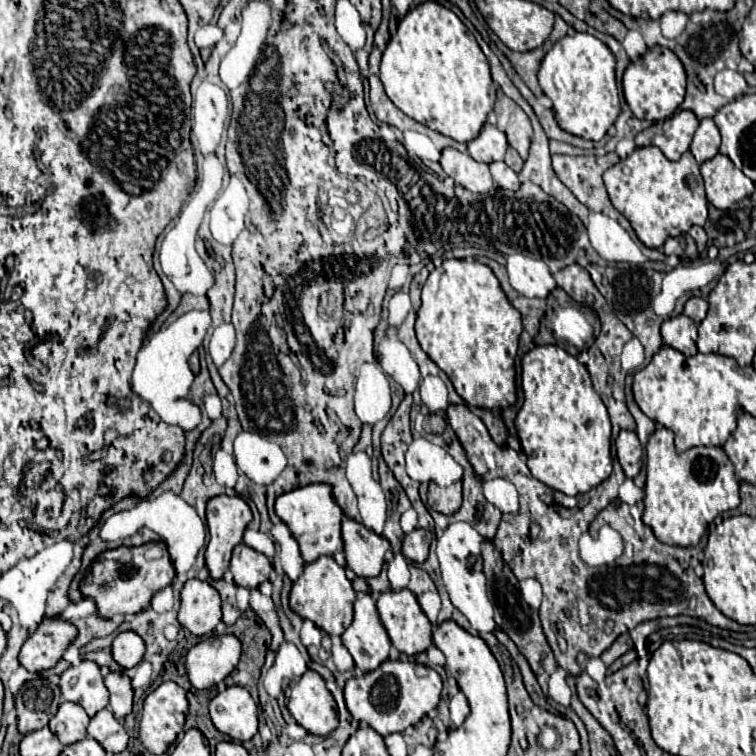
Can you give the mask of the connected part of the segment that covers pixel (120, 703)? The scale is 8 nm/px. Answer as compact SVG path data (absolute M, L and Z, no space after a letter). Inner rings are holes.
M110 671L106 675L106 687L110 691L110 711L116 719L124 719L132 713L132 685L124 671Z

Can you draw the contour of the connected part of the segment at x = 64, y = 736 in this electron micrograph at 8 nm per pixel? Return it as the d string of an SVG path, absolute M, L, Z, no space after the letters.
M60 703L58 713L50 719L50 731L60 739L62 745L76 743L86 737L86 727L88 727L90 717L78 703Z

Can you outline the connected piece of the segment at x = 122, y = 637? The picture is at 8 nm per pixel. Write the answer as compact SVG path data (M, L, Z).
M122 631L112 643L112 655L120 667L136 667L146 653L146 643L136 631Z

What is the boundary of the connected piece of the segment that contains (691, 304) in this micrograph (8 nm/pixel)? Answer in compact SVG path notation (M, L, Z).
M690 297L684 305L684 315L688 315L696 325L706 317L708 303L702 297Z

